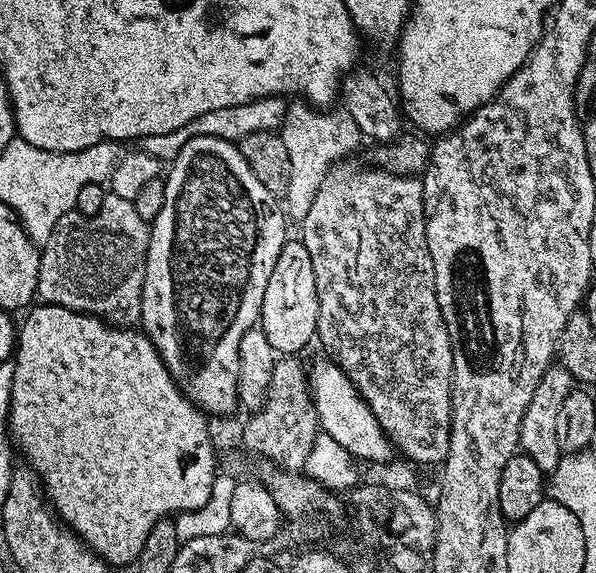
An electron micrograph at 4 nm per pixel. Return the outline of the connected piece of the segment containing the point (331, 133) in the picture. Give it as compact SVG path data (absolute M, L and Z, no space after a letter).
M289 111L284 118L282 135L286 142L286 154L290 154L290 186L282 197L283 215L289 225L303 225L306 214L310 214L310 205L314 202L314 194L318 194L318 186L328 169L337 160L352 154L362 143L362 135L358 126L347 114L340 116L318 116L308 112Z

